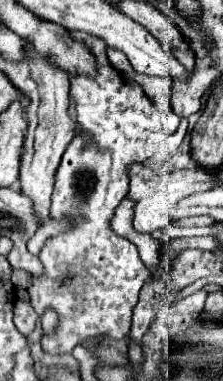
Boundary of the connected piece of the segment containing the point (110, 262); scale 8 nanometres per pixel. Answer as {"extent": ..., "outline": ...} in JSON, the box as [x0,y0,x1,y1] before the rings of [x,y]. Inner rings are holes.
{"extent":[28,31,166,355],"outline":[[[72,31],[72,35],[94,51],[100,73],[94,79],[70,79],[70,95],[76,101],[76,121],[84,131],[92,133],[94,145],[82,145],[82,137],[74,137],[62,157],[56,171],[50,217],[70,217],[74,225],[68,233],[46,241],[40,251],[44,277],[34,277],[28,289],[38,315],[42,315],[46,307],[56,309],[60,315],[58,331],[42,337],[44,351],[52,355],[70,353],[72,347],[80,345],[86,337],[102,333],[112,339],[130,337],[132,311],[138,303],[140,287],[148,281],[148,271],[142,271],[136,245],[118,237],[110,229],[110,223],[100,223],[100,205],[118,205],[128,195],[130,165],[144,163],[166,139],[154,103],[134,81],[120,75],[108,63],[104,41],[78,31]]]}

